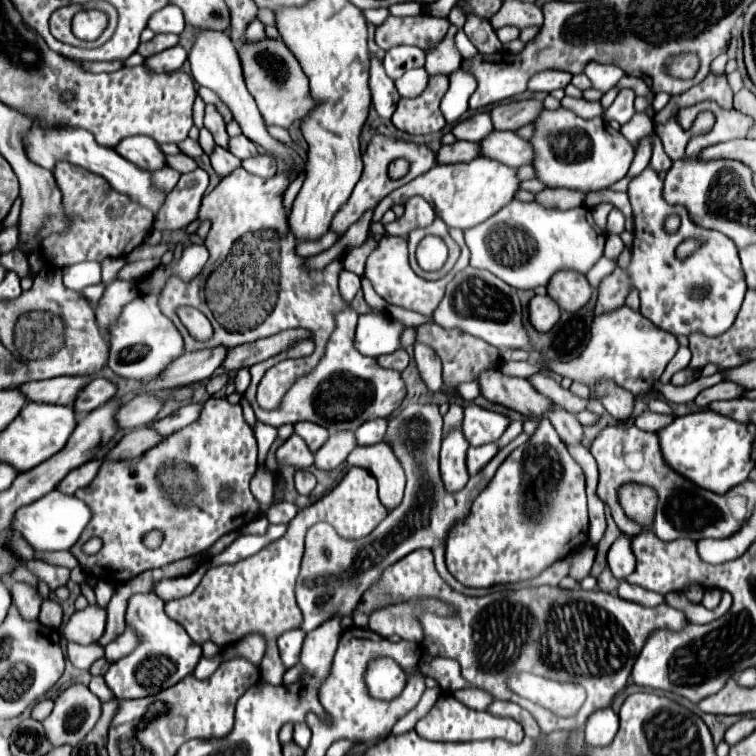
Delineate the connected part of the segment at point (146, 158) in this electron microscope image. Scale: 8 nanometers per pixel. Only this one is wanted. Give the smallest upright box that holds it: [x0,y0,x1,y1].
[116,136,166,170]

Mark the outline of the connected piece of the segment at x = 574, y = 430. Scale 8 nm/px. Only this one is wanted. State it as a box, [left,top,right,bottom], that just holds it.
[548,406,582,444]

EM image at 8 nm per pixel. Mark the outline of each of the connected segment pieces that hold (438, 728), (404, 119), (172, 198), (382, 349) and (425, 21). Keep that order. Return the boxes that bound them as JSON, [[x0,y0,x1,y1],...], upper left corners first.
[[414,694,524,744],[392,74,448,136],[154,168,208,230],[354,312,404,358],[376,14,448,48]]

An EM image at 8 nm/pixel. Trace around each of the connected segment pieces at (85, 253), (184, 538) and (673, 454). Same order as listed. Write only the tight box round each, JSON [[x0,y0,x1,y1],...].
[[42,162,154,268],[72,398,260,586],[658,410,754,494]]

